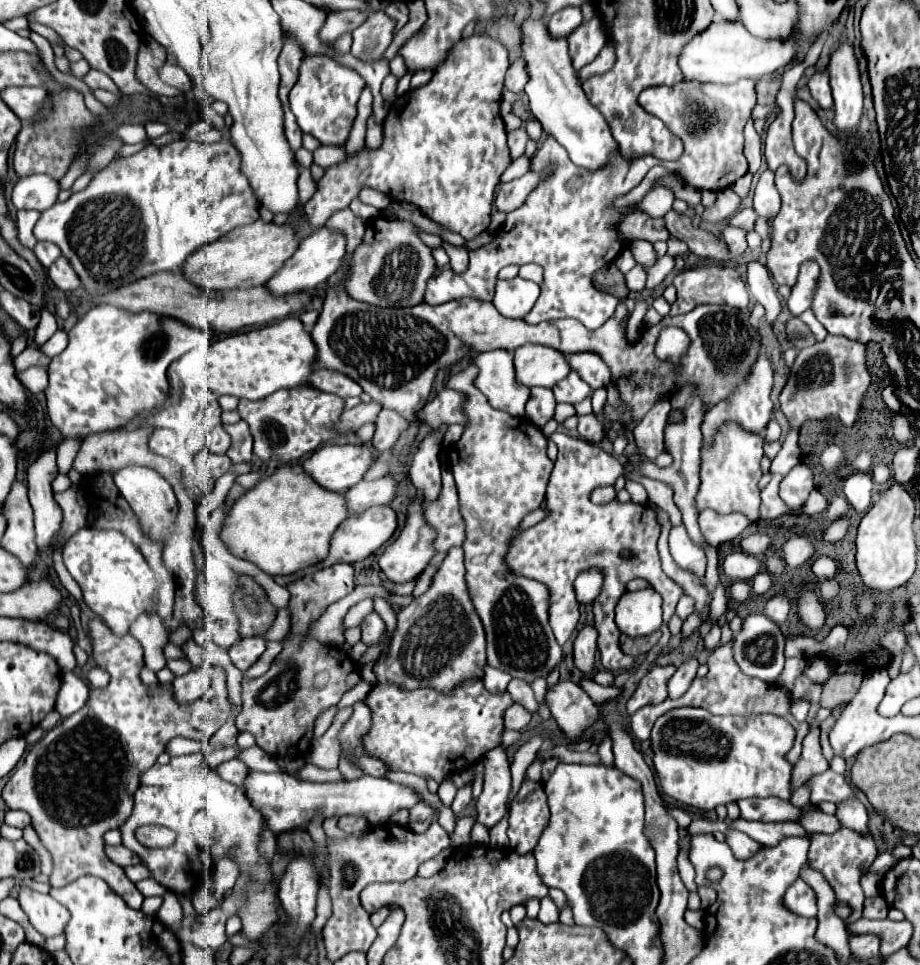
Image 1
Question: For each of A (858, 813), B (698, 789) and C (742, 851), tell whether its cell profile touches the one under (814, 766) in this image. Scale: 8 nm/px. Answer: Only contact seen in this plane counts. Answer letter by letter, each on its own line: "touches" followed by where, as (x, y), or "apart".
A: apart
B: touches (791, 777)
C: apart

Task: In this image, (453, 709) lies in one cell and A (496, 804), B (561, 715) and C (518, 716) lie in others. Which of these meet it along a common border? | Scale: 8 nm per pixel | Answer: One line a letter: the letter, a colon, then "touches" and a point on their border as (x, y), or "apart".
A: touches (490, 750)
B: apart
C: touches (503, 716)

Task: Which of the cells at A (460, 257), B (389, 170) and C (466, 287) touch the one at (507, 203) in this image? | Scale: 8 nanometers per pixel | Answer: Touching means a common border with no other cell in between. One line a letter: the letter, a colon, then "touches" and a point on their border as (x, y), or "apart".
A: apart
B: touches (495, 195)
C: touches (526, 196)

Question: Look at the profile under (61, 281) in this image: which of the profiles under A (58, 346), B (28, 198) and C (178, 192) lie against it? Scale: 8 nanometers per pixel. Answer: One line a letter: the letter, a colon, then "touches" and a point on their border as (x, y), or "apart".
A: apart
B: apart
C: touches (73, 268)

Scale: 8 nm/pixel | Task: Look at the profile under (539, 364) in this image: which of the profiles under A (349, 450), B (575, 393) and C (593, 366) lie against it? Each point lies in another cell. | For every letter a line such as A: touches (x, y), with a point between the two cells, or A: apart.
A: apart
B: touches (562, 379)
C: touches (569, 363)

